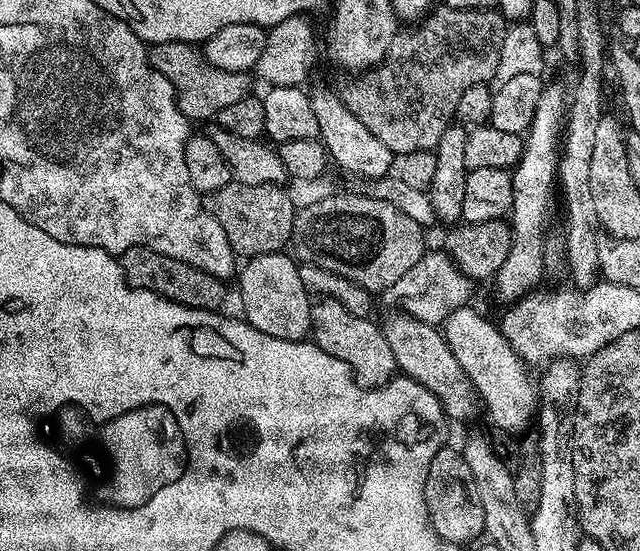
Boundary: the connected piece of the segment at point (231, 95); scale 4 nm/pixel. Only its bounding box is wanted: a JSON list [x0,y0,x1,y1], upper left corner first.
[149,41,251,121]

